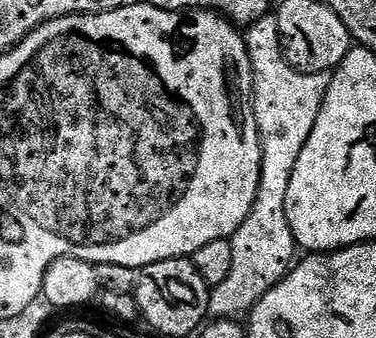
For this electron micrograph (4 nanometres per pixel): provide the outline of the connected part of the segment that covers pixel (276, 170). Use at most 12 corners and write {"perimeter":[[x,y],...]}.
{"perimeter":[[276,17],[243,37],[261,179],[212,287],[217,320],[248,315],[299,247],[287,184],[319,120],[330,72],[304,74]]}

